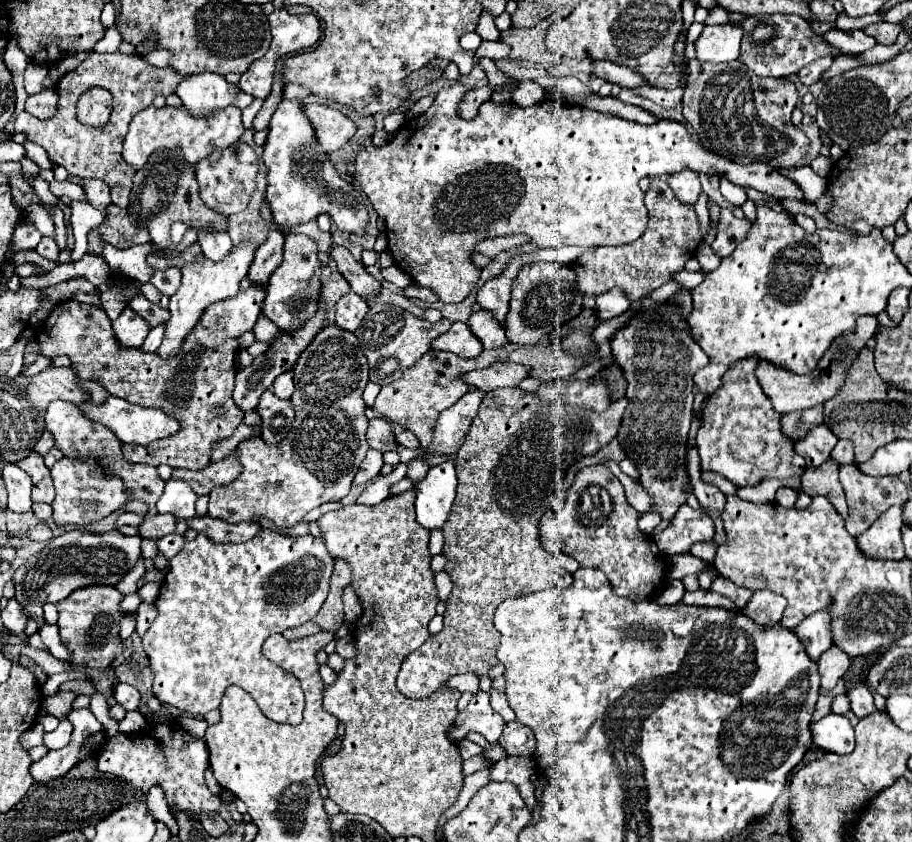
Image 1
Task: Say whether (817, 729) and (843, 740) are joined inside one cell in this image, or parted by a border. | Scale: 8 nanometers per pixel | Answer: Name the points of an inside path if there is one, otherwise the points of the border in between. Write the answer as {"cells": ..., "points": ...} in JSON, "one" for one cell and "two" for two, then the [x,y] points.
{"cells":"one","points":[[832,730]]}

